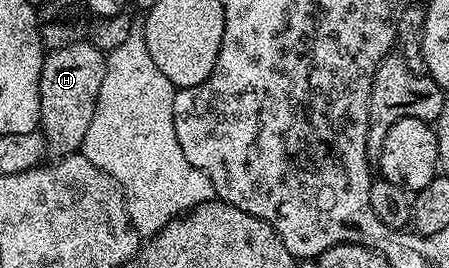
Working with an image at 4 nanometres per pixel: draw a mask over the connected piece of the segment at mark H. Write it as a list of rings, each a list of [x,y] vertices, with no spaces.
[[[77,42],[61,48],[53,48],[45,55],[44,65],[40,71],[40,123],[38,128],[44,137],[49,153],[76,154],[83,149],[86,130],[90,130],[90,121],[94,119],[98,90],[102,90],[105,59],[105,53],[99,52],[90,42]]]

